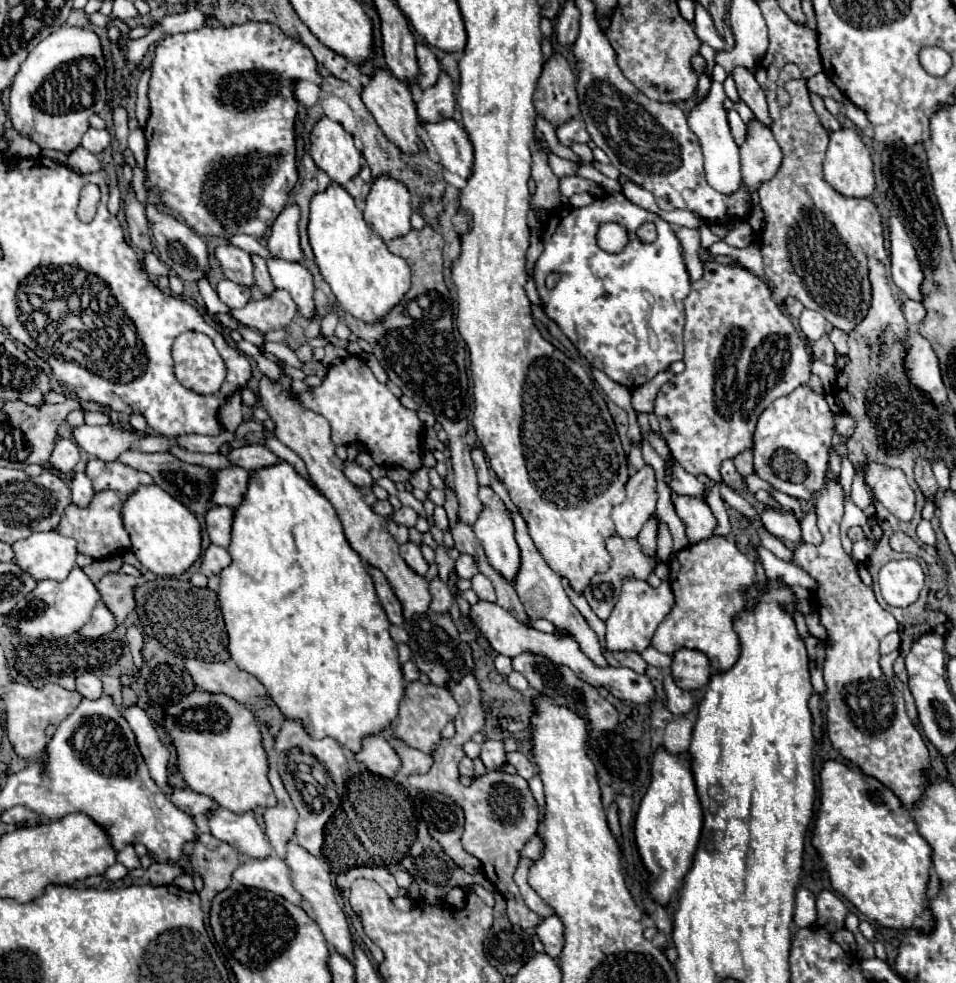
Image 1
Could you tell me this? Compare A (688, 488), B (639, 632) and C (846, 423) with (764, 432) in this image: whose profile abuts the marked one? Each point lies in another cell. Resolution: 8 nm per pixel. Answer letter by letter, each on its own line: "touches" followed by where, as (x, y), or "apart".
A: apart
B: apart
C: touches (833, 423)

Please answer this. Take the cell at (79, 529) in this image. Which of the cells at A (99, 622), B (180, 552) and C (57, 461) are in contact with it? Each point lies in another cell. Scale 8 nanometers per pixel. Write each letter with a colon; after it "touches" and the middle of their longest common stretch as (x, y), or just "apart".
A: apart
B: touches (124, 526)
C: apart

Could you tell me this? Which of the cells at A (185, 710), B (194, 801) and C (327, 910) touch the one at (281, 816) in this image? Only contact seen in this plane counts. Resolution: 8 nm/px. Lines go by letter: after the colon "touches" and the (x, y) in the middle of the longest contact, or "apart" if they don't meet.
A: touches (271, 786)
B: apart
C: touches (286, 848)

